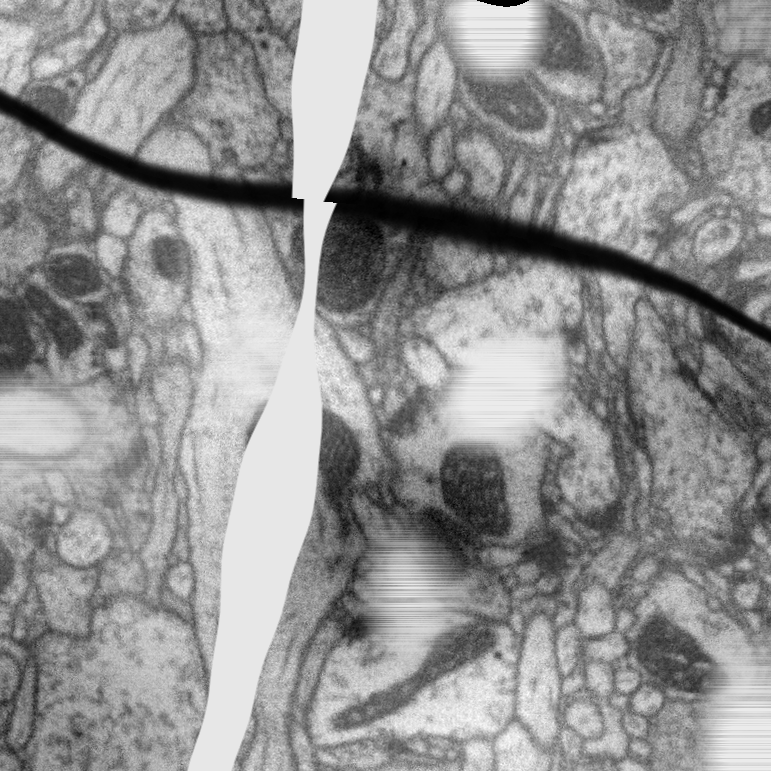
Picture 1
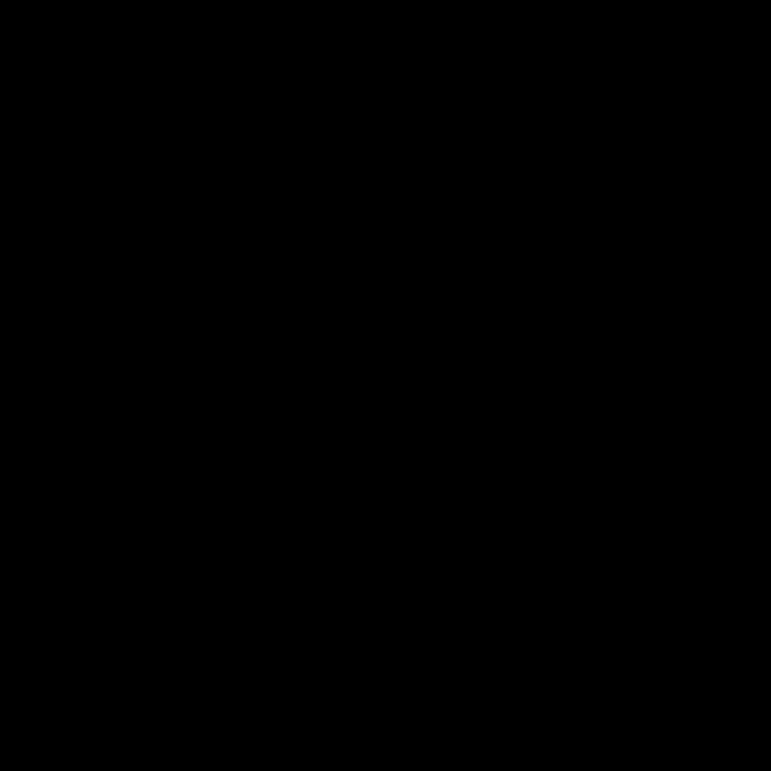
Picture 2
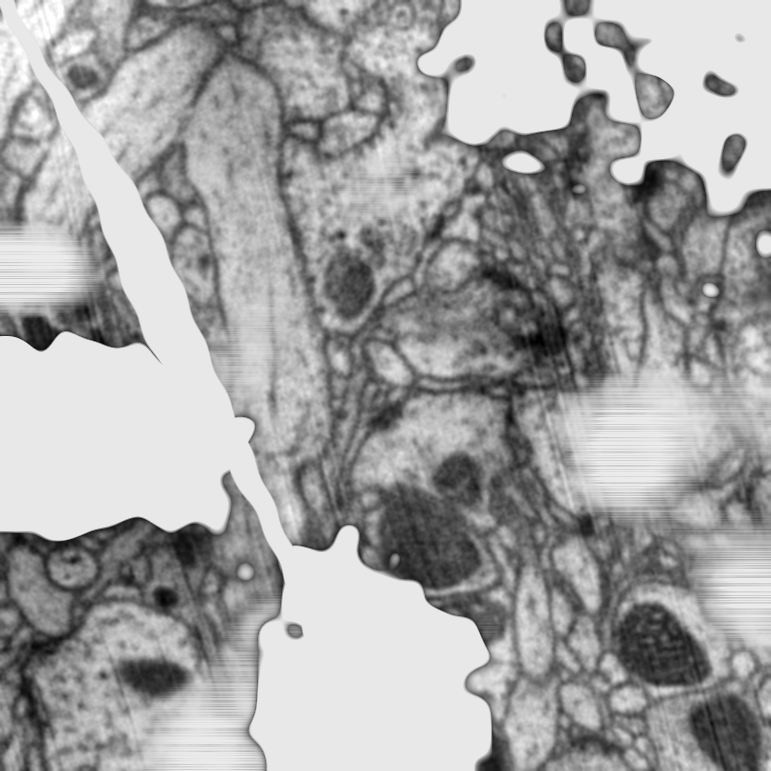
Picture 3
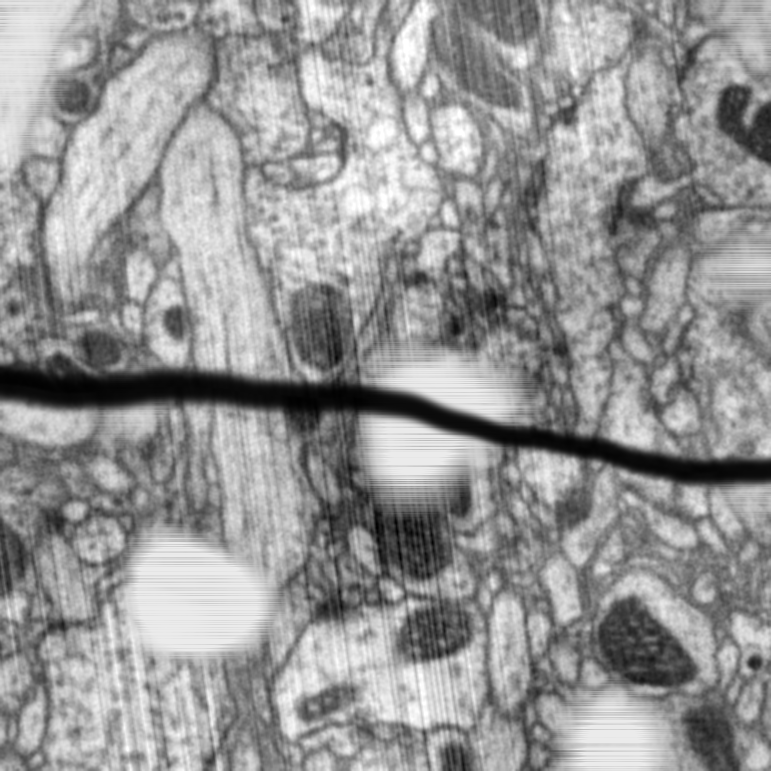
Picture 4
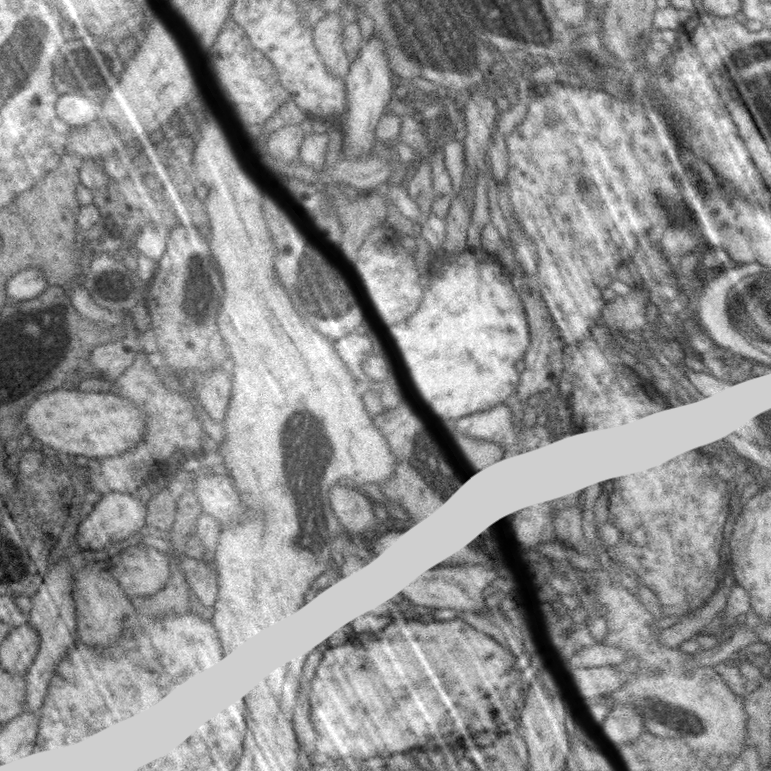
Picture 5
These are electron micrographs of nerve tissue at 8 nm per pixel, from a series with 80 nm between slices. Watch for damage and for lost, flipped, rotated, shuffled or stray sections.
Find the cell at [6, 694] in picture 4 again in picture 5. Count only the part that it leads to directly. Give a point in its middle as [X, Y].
[19, 647]

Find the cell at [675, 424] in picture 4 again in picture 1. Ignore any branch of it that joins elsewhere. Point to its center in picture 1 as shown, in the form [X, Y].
[718, 370]

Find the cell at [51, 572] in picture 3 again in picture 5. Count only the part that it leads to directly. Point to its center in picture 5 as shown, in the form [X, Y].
[116, 517]

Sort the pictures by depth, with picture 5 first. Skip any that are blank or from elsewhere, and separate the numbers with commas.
5, 1, 4, 3

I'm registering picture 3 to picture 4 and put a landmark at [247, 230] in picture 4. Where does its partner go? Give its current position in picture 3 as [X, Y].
[279, 188]

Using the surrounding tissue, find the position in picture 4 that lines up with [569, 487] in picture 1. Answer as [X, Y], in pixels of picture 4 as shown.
[534, 472]

